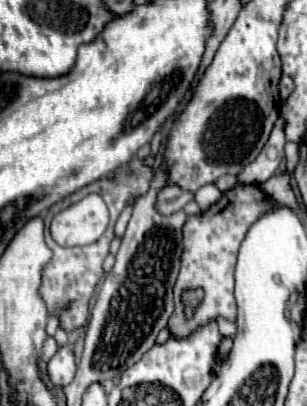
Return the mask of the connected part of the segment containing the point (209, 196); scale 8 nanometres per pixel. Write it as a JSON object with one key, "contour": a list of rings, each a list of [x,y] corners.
{"contour":[[[205,185],[195,193],[195,201],[201,205],[201,209],[209,209],[209,205],[213,205],[223,193],[215,187],[215,185]]]}

